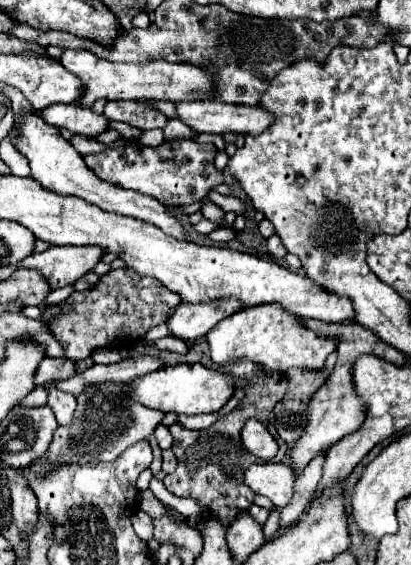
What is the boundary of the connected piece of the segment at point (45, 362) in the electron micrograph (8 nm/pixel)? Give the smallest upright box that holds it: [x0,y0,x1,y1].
[35,358,75,386]

